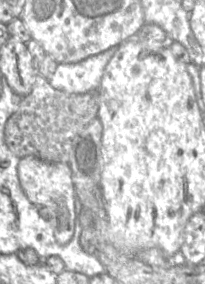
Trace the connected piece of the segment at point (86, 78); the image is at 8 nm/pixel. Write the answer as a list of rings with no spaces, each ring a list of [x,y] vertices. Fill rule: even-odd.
[[[111,47],[77,63],[58,63],[55,72],[48,80],[50,85],[68,94],[98,92],[104,69],[116,49],[117,47]]]

